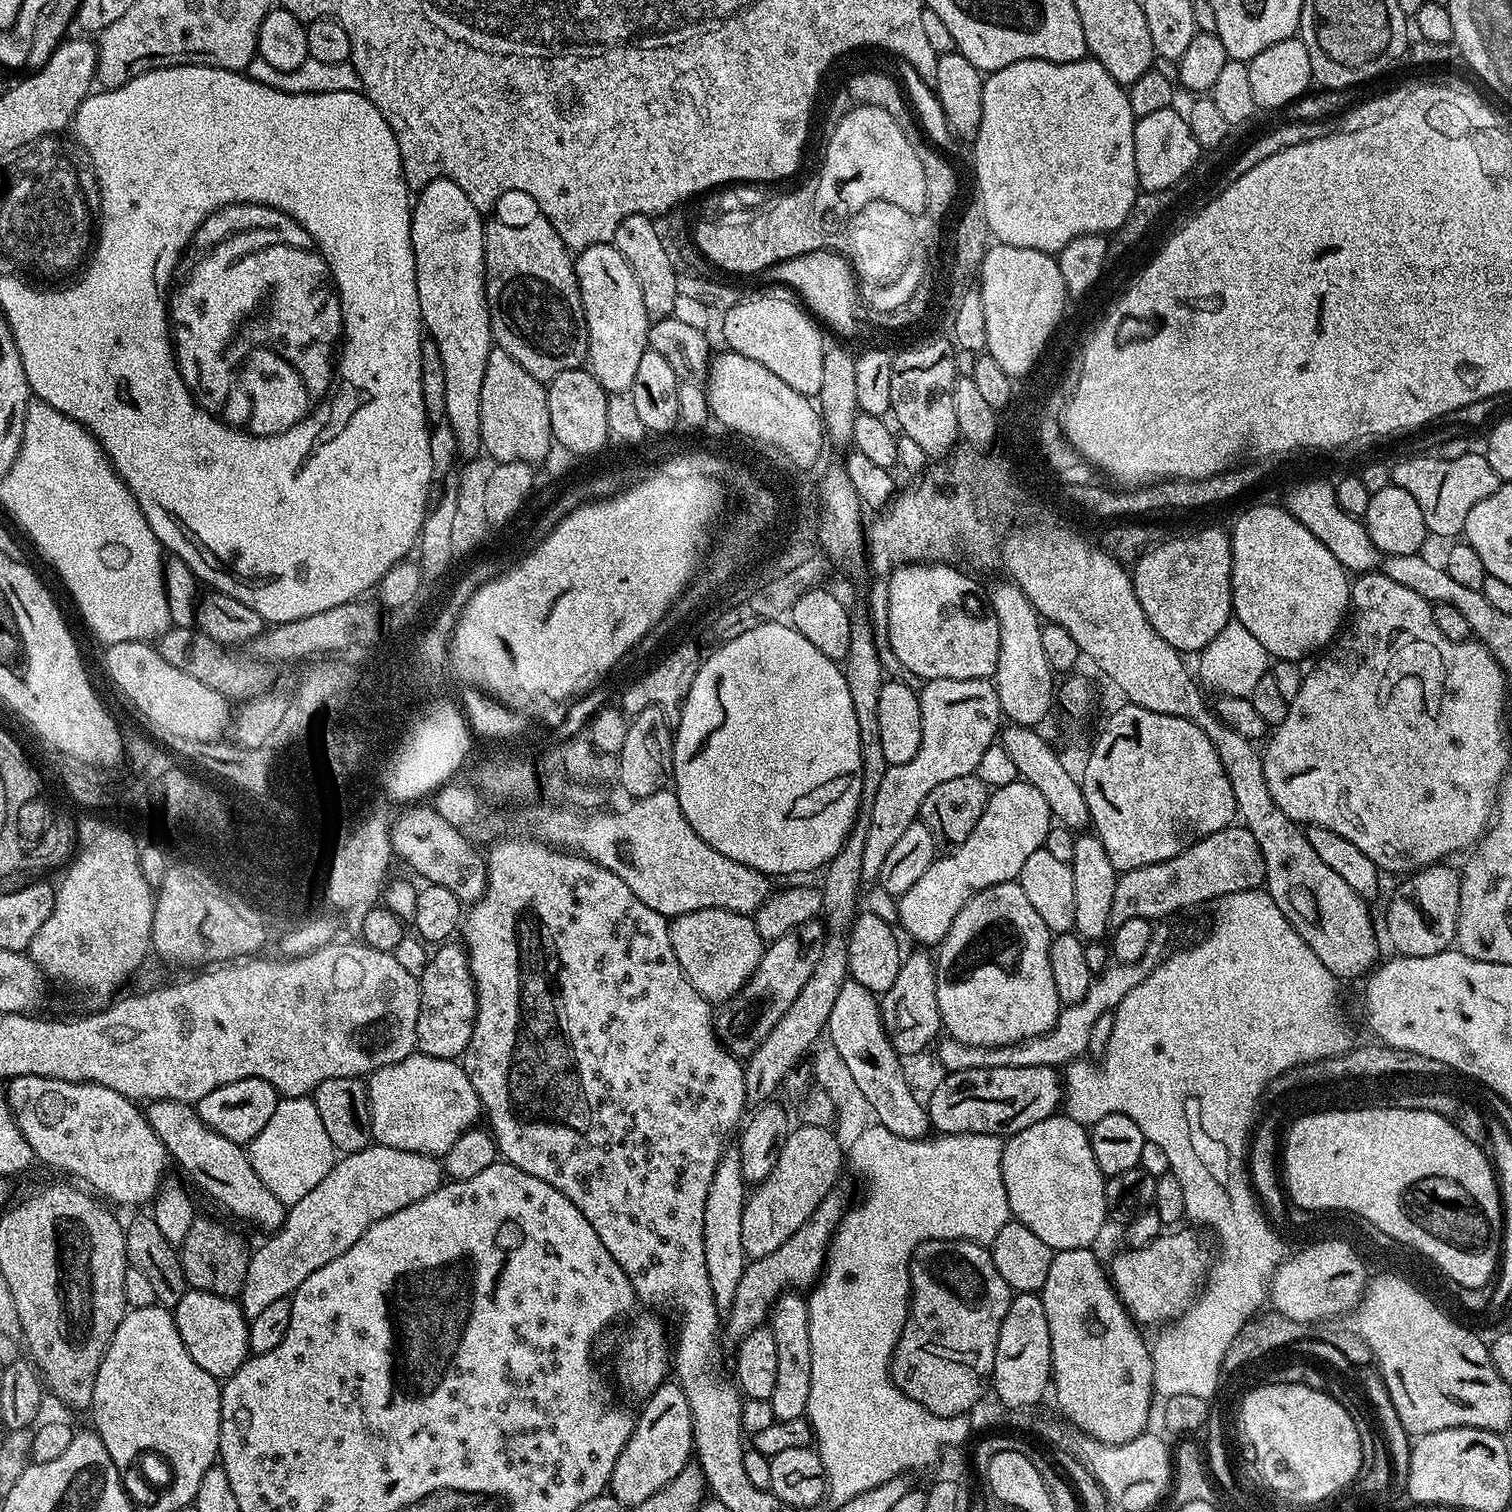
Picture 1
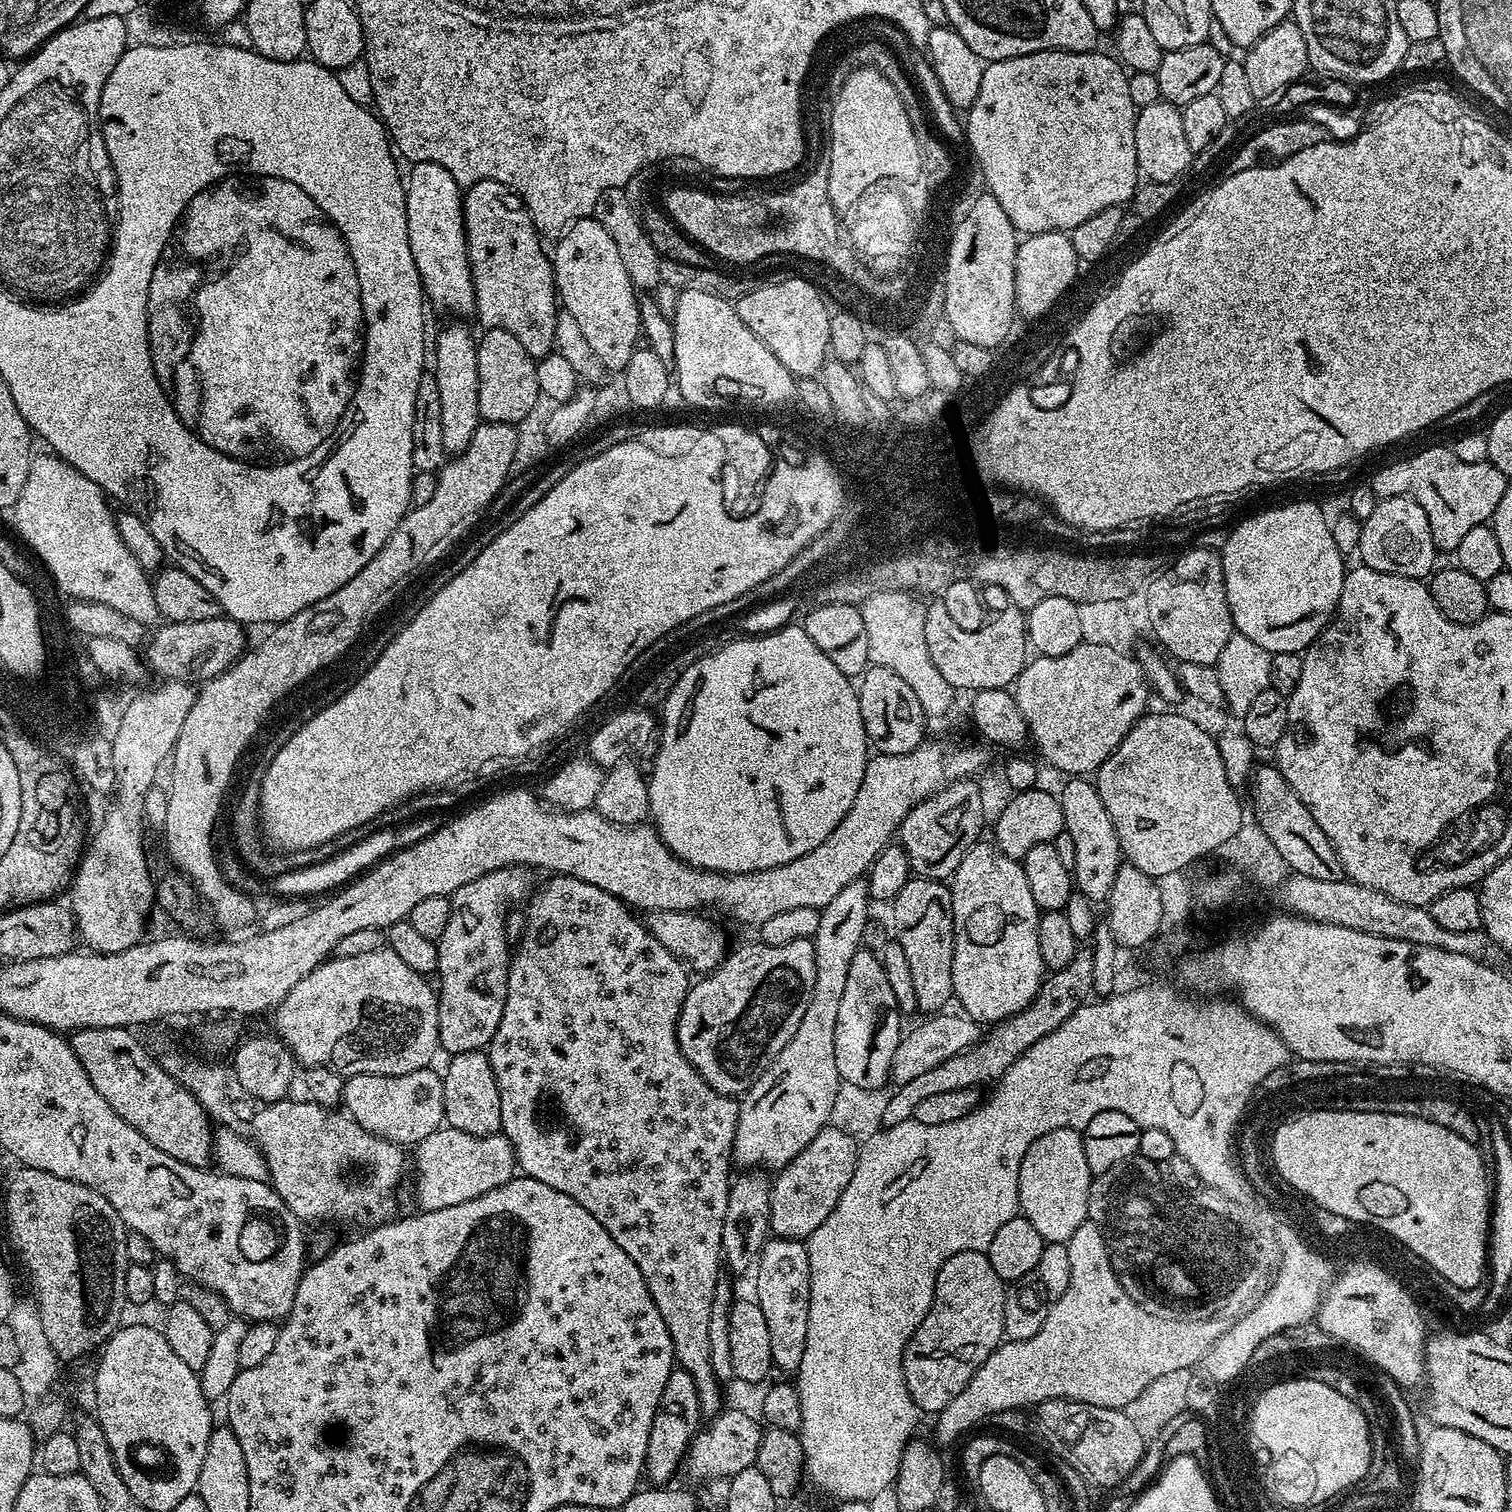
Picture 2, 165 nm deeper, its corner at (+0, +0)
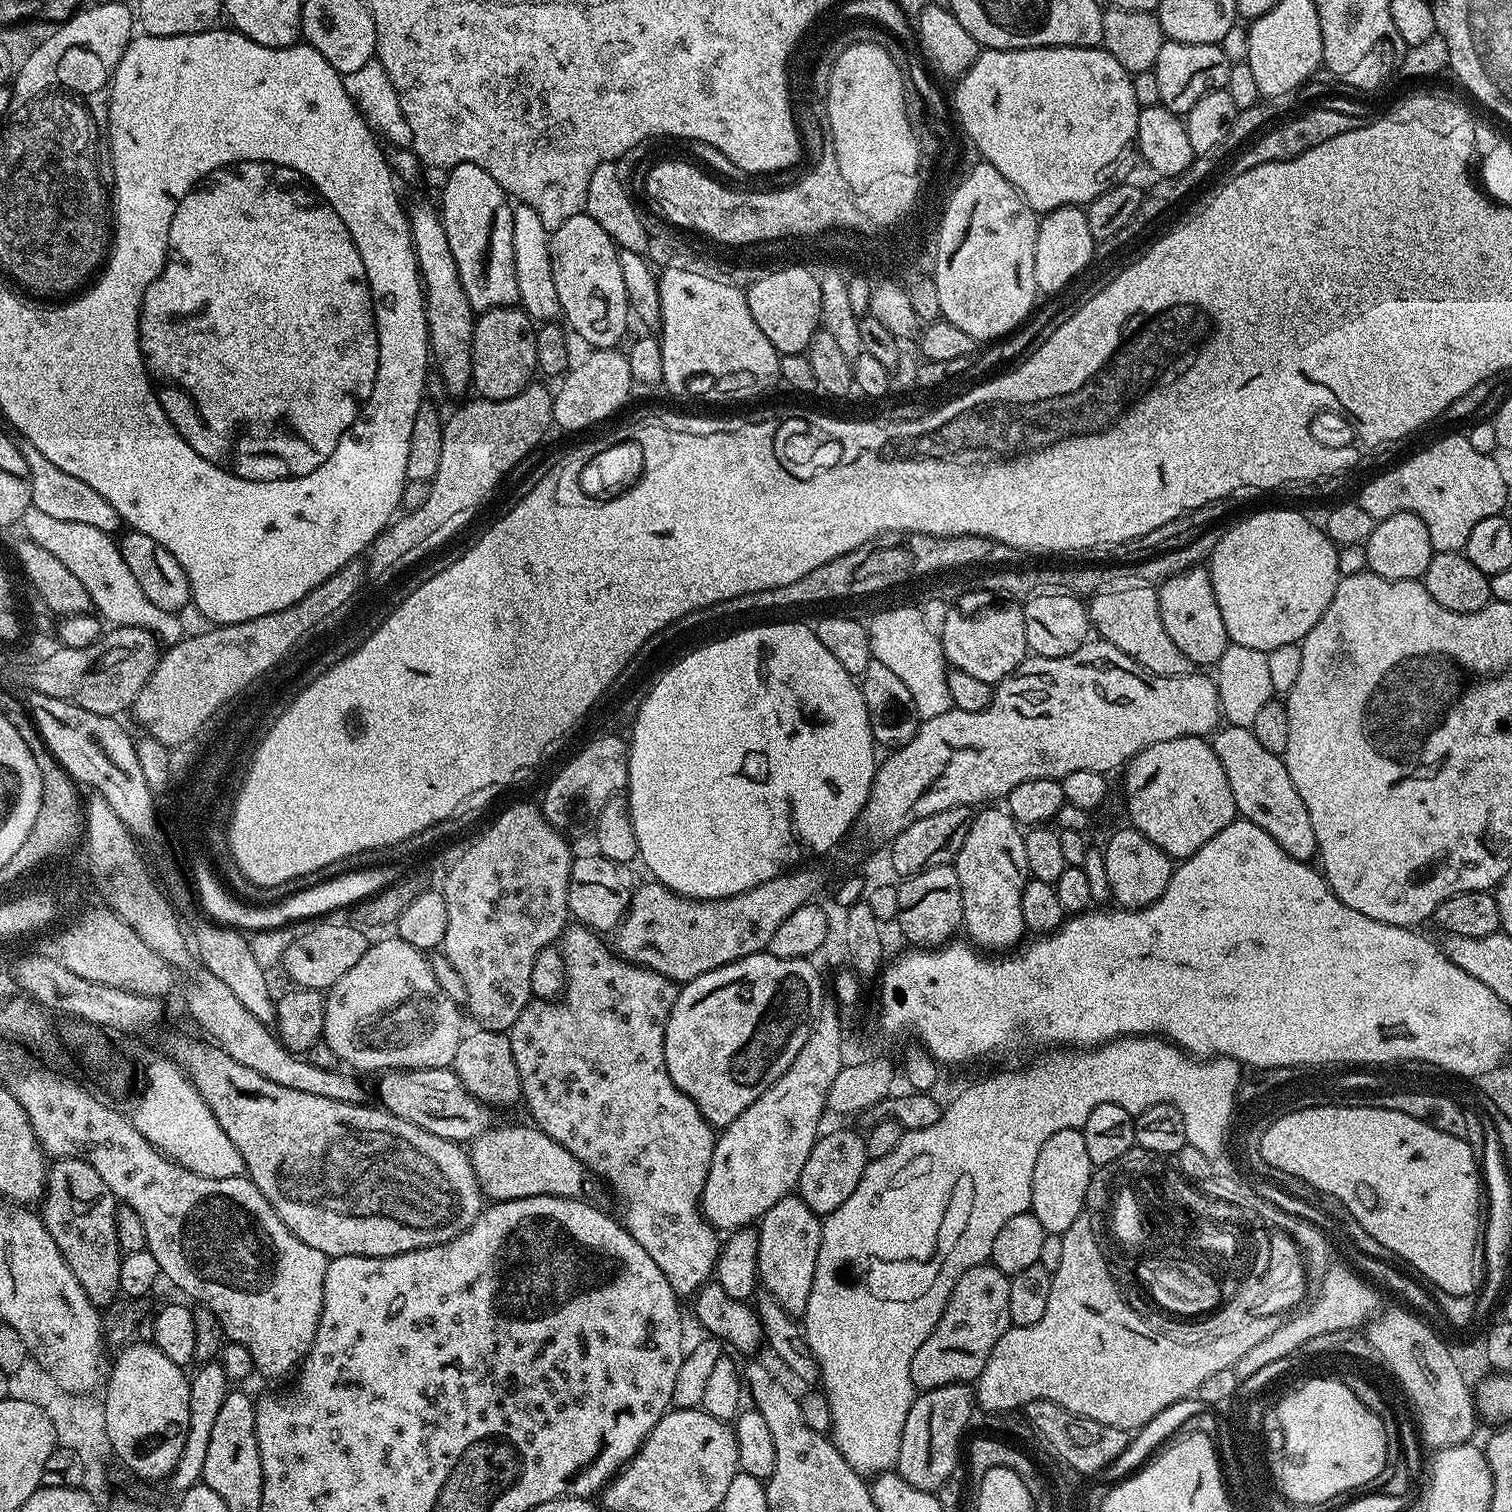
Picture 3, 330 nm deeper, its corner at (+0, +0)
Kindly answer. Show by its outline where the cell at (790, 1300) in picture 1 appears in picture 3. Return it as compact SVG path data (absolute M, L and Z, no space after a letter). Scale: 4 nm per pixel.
M799 1194L782 1197L758 1221L759 1283L764 1283L763 1291L794 1318L803 1317L806 1302L810 1302L810 1286L814 1286L814 1266L822 1242L821 1223L821 1217L806 1206Z

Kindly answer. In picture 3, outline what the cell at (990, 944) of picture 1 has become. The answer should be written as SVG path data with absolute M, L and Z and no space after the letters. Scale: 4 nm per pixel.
M981 807L973 815L966 842L962 842L962 850L958 850L954 867L962 886L962 928L965 933L968 931L967 939L980 950L1015 949L1026 936L1022 890L1030 879L1021 825L1003 807Z

